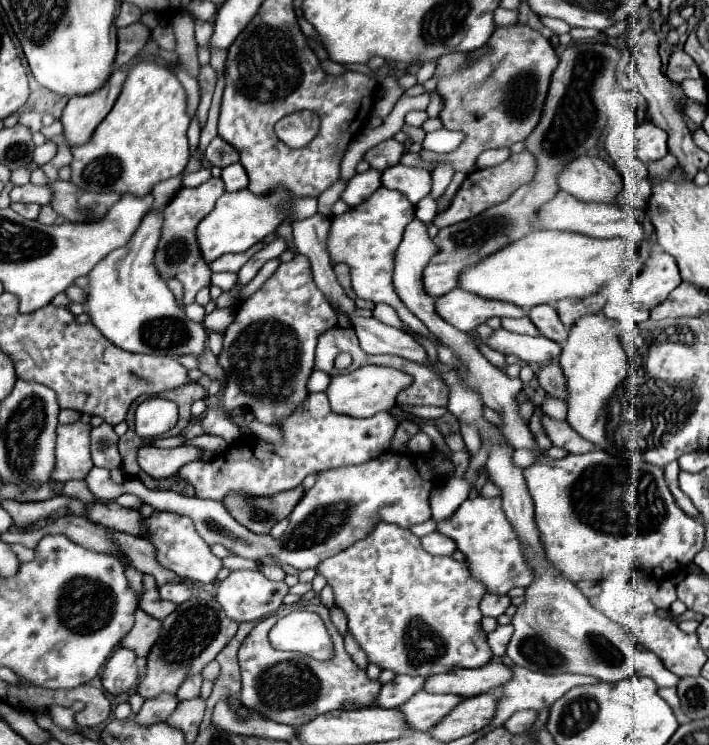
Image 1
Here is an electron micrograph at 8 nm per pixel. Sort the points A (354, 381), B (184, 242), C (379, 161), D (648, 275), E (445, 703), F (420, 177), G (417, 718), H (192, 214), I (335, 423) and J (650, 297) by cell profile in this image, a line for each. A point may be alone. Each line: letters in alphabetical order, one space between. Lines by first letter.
A
B H
C
D J
E G
F
I

